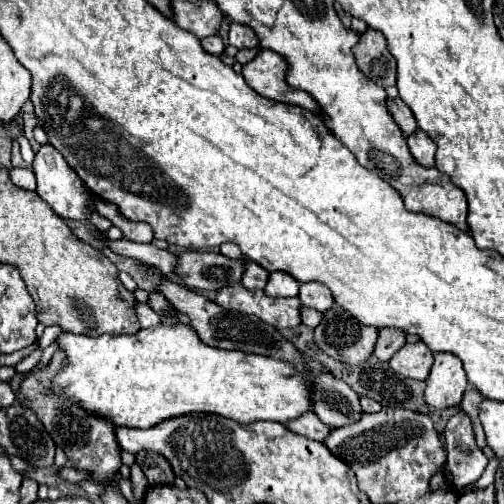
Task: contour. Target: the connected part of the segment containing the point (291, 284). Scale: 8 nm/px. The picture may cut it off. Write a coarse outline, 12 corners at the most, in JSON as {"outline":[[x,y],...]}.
{"outline":[[272,272],[264,292],[298,296],[300,284],[286,272]]}

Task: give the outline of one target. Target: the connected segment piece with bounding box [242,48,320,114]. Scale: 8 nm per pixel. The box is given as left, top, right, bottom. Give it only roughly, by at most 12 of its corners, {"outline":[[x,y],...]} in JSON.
{"outline":[[262,48],[244,64],[242,76],[252,90],[270,100],[296,104],[320,114],[308,92],[290,90],[288,64]]}

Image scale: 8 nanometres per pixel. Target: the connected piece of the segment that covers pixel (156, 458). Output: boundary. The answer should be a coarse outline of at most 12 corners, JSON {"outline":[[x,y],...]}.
{"outline":[[142,450],[136,462],[152,486],[174,484],[162,454]]}

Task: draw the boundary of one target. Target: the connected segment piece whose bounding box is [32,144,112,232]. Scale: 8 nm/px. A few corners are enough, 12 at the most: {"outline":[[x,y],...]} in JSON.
{"outline":[[42,144],[32,170],[38,196],[70,220],[96,230],[112,222],[88,212],[84,182],[50,144]]}

